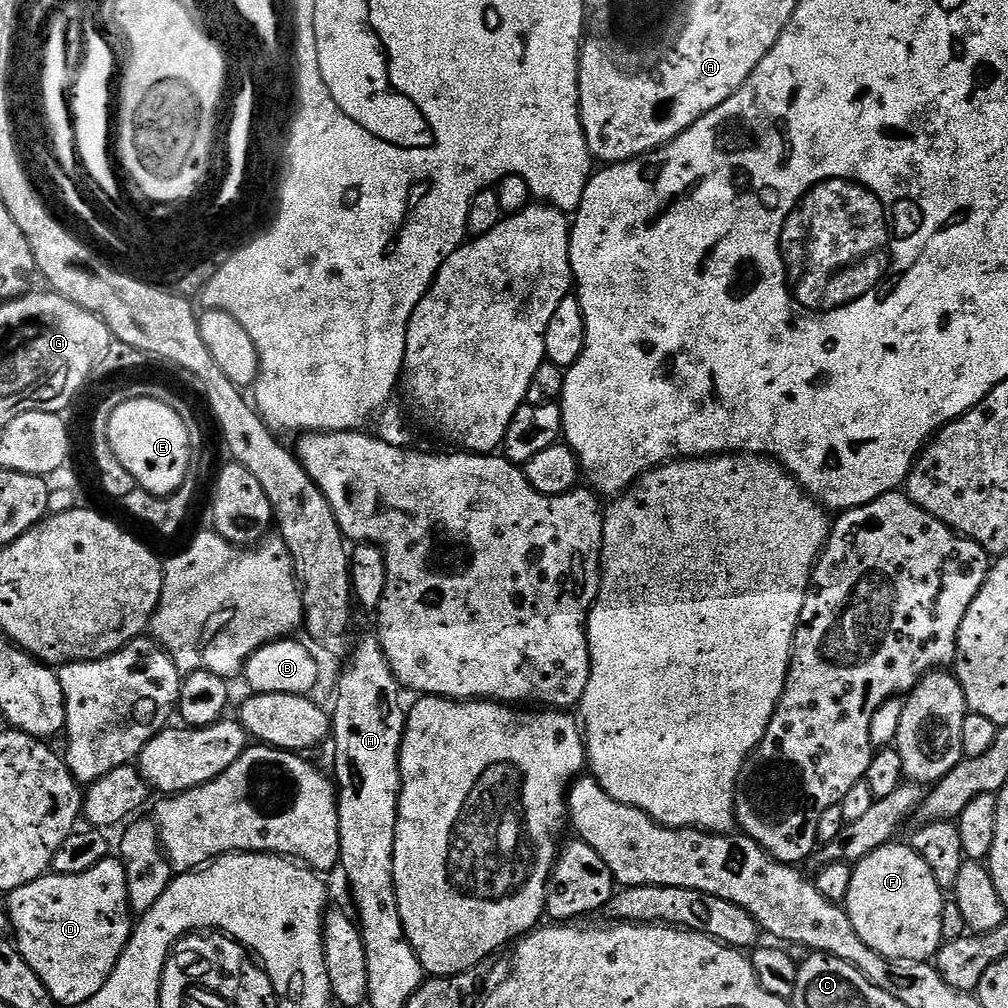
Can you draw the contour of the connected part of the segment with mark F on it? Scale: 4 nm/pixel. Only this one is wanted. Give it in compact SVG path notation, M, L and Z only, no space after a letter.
M907 843L884 844L852 869L846 911L858 938L889 962L931 961L944 943L942 906L945 893L934 882L930 866Z

